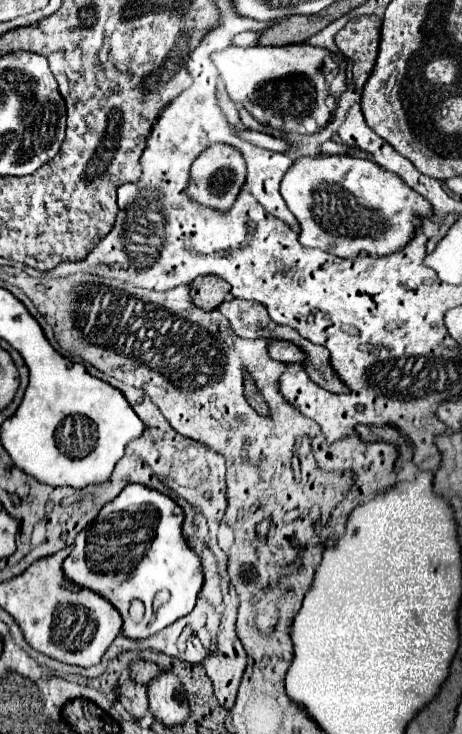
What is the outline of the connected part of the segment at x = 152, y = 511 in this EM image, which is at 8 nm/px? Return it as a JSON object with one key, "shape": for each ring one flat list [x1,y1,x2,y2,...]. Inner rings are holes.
{"shape":[[128,484,112,502,108,502,100,510,100,514,96,516,94,522,90,522,84,530,78,532,70,556,64,560,66,578,72,580,76,586,88,588,88,590,100,594,102,598,106,598,108,602,112,602,124,620,122,634,132,640,144,640,144,638,164,630,172,622,190,614,196,604,196,596,202,588,204,578,202,578,202,568,200,568,198,556,188,548,188,544,182,536,182,530,180,530,182,520,184,520,184,512,172,498,168,498,156,490,150,490,146,486,140,486,140,484],[160,590,168,590,170,600,160,608,160,614,154,614,152,600],[132,598,140,598,146,604,146,616,138,624,132,622,128,616,128,606,130,606]]}

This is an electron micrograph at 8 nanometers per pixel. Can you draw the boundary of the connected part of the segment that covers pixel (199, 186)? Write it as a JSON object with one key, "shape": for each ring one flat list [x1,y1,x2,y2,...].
{"shape":[[214,144,214,146,206,148,194,160,194,164,190,168,190,182,188,182,186,192,188,192,190,200,194,200,202,206,226,212,234,204,244,180,246,180,246,164,244,164,242,154,234,146]]}

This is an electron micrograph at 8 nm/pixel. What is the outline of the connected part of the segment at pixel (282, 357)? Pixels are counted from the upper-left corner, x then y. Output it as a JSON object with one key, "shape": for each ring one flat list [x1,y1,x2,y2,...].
{"shape":[[274,340,268,344,268,356,272,356,272,360,284,362,284,364,294,364,294,362,302,362,304,360,304,352,294,346,292,342,286,340]]}

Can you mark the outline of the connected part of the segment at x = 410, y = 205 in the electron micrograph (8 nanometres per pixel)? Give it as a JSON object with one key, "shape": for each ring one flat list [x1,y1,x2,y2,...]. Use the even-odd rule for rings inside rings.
{"shape":[[314,154,294,160,292,168,282,180,280,192,302,226,300,244,306,248,320,248,348,260,362,254,386,256,402,250,414,236,414,216,430,216,428,202,412,188,408,188,396,174,380,168,370,160,352,158,348,154]]}

